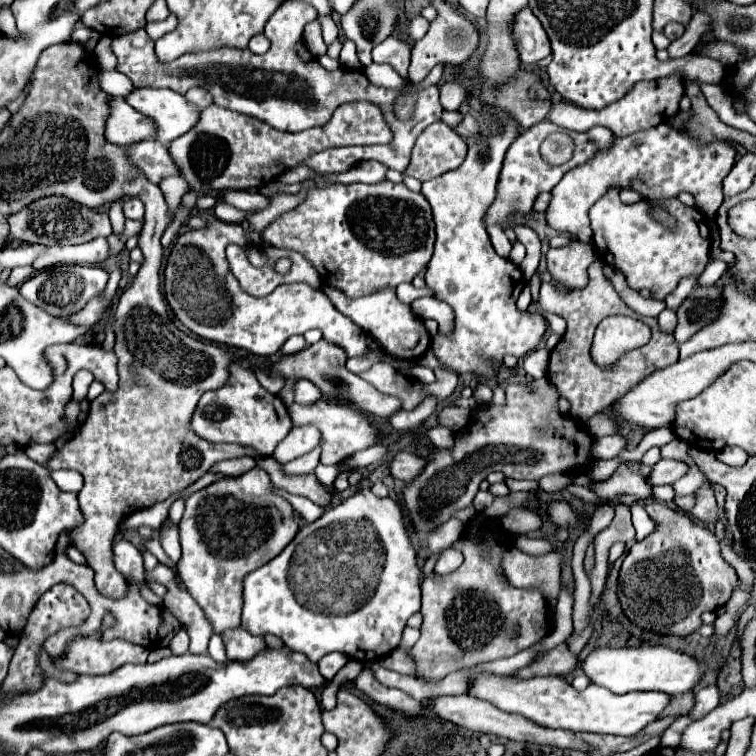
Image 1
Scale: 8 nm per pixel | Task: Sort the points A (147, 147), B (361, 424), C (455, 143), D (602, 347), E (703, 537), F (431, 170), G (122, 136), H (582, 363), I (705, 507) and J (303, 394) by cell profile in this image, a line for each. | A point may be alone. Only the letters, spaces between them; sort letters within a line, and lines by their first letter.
A
B
C F
D
E
G
H
I
J

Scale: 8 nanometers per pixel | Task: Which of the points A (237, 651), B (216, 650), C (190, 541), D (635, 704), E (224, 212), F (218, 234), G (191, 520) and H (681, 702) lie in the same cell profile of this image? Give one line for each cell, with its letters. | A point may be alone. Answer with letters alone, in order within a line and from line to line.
A
B
C G
D
E
F
H

